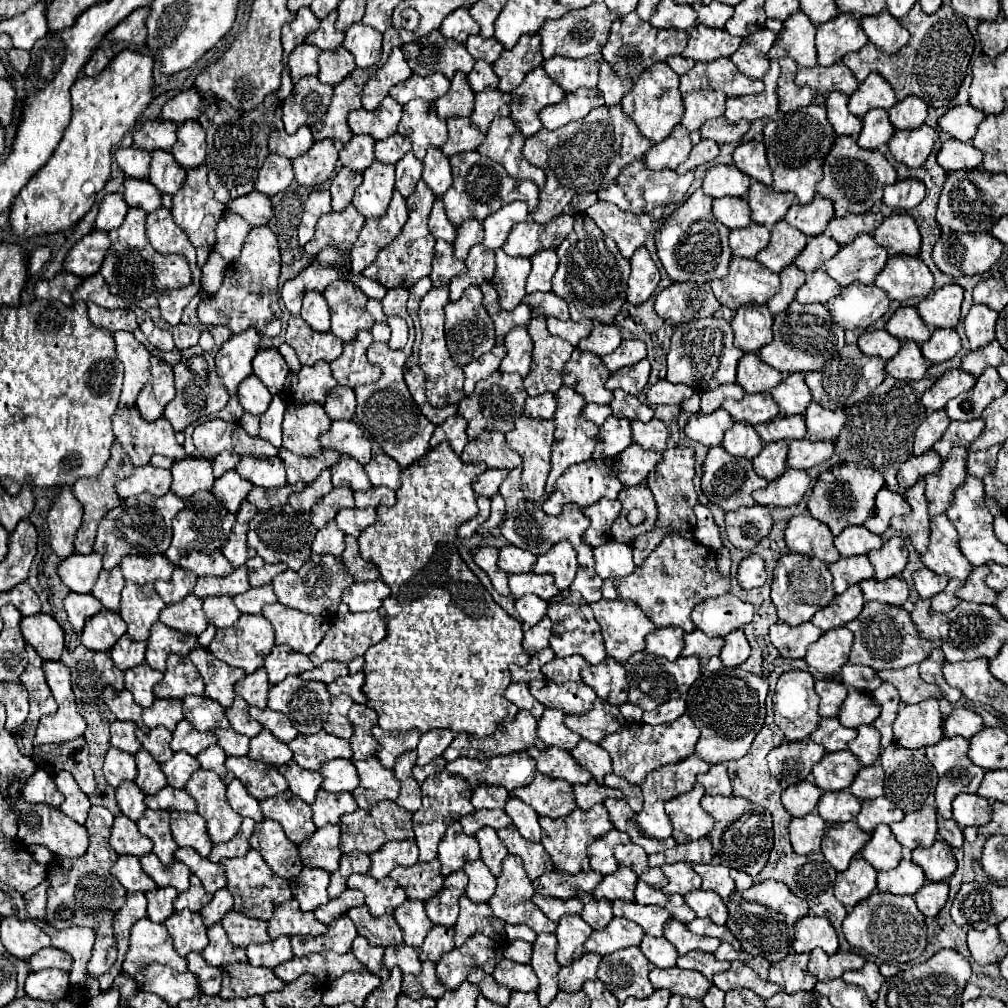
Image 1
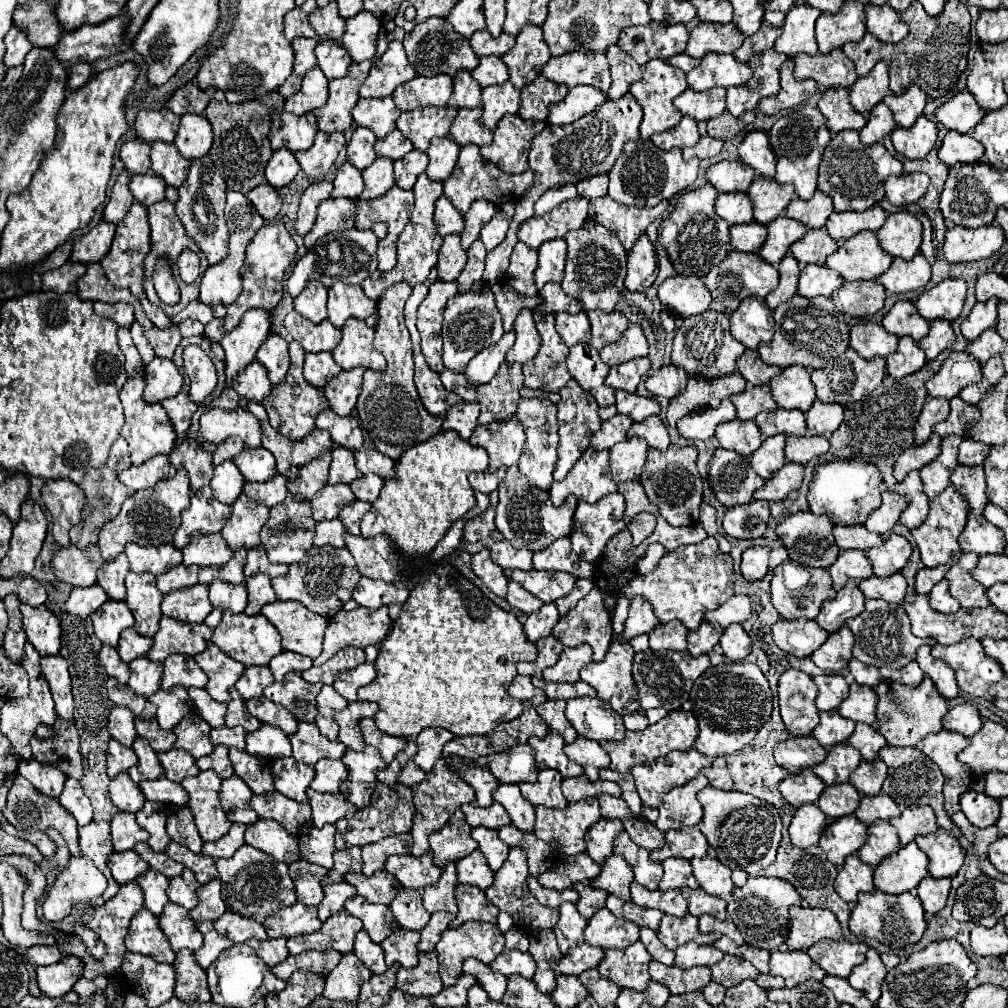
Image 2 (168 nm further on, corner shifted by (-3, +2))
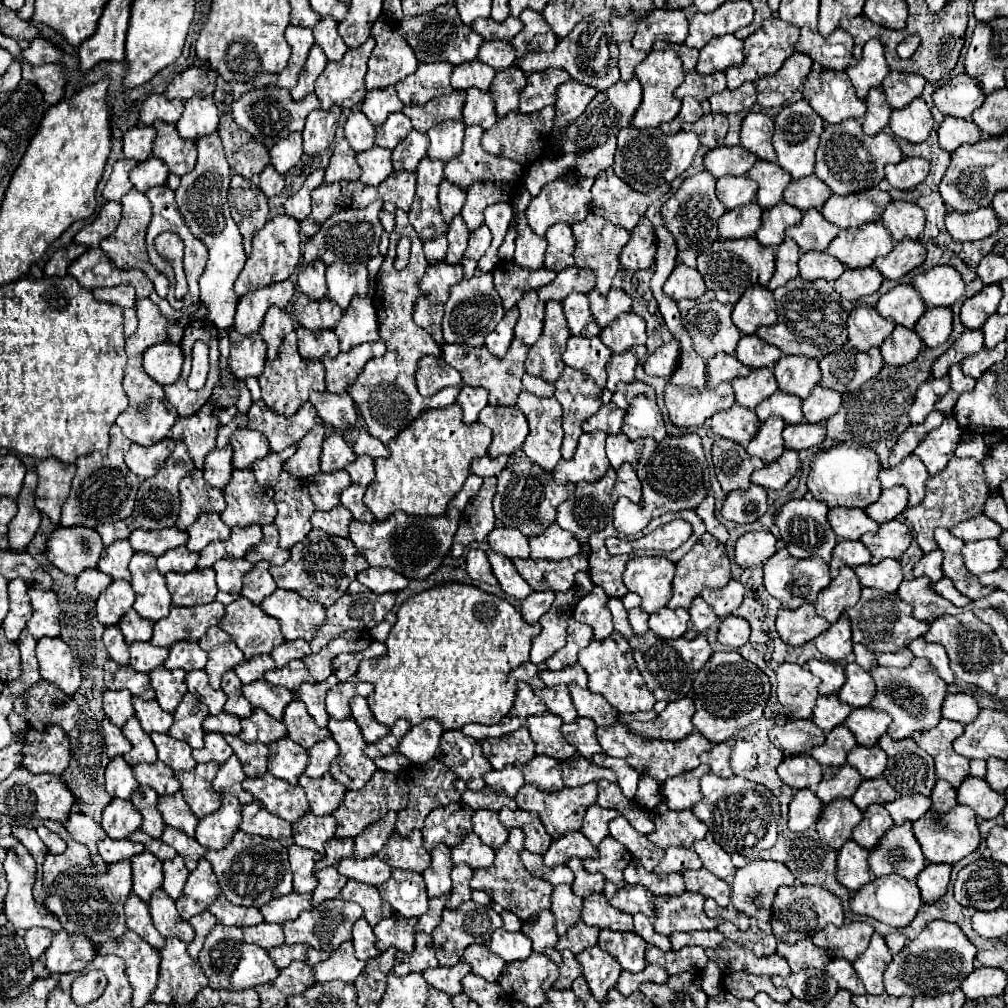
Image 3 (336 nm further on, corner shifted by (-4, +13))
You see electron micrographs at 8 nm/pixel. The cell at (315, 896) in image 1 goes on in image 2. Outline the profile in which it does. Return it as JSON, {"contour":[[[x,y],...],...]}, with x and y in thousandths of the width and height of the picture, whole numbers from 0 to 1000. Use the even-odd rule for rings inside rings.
{"contour":[[[293,854],[287,858],[287,870],[293,876],[293,886],[295,886],[295,894],[305,898],[305,900],[313,900],[318,896],[320,892],[320,880],[318,874],[324,870],[324,862],[318,858],[311,858],[305,854]]]}

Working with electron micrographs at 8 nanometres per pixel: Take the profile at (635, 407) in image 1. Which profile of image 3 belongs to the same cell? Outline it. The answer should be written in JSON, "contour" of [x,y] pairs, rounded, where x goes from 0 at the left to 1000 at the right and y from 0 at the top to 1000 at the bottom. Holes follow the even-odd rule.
{"contour":[[[625,379],[625,381],[613,381],[611,389],[607,391],[607,399],[609,399],[613,405],[621,407],[623,401],[627,399],[627,395],[631,395],[631,393],[635,393],[635,391],[643,393],[645,397],[651,395],[647,383],[643,383],[643,381],[639,381],[639,379]]]}

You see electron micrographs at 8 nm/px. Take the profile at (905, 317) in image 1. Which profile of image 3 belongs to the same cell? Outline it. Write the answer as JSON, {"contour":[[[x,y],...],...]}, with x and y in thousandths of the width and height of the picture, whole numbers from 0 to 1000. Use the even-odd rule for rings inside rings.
{"contour":[[[891,282],[883,290],[873,294],[869,308],[877,315],[885,315],[889,321],[905,325],[919,310],[919,304],[903,282]]]}

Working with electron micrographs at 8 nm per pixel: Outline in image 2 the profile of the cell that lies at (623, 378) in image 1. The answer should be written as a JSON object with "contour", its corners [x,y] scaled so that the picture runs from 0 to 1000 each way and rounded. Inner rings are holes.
{"contour":[[[632,354],[612,364],[606,364],[600,380],[608,386],[618,386],[618,388],[628,390],[632,382],[636,380],[636,376],[644,370],[644,366],[646,366],[644,354]]]}

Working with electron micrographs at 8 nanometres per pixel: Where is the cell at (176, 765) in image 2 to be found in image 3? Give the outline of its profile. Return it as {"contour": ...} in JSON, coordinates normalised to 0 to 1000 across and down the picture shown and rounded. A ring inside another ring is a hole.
{"contour":[[[151,728],[149,732],[157,744],[157,754],[161,754],[173,766],[179,766],[179,764],[185,766],[194,760],[192,752],[190,752],[190,742],[185,736],[173,734],[167,728]]]}

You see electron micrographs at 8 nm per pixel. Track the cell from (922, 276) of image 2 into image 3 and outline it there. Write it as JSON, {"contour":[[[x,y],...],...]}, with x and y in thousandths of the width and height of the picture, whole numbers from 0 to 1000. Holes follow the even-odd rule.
{"contour":[[[911,238],[891,240],[881,254],[867,258],[867,266],[881,278],[891,278],[919,258],[919,246]]]}

